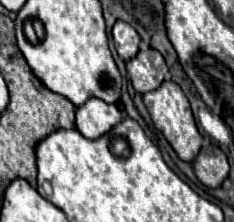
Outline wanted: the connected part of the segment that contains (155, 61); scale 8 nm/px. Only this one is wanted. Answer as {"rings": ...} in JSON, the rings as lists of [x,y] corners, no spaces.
{"rings":[[[143,49],[135,59],[127,61],[127,73],[131,77],[133,89],[143,95],[155,91],[165,81],[169,69],[159,51]]]}

